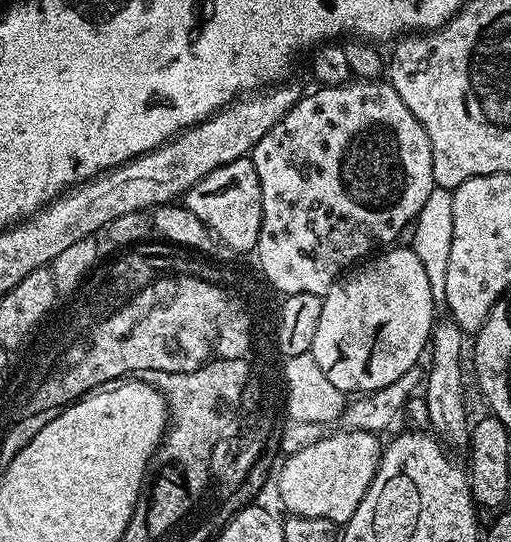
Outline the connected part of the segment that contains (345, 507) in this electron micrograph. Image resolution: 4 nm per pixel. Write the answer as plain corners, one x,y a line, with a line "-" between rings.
337,430
333,435
321,434
313,444
284,459
276,487
280,490
285,512
302,517
326,517
338,525
354,517
354,509
358,509
376,476
382,439
371,431

